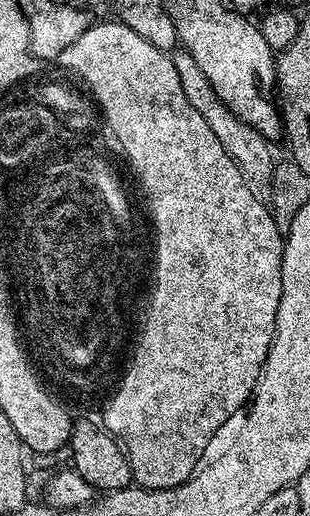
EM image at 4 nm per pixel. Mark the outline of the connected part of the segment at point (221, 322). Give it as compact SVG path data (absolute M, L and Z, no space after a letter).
M119 20L111 21L112 22L100 22L97 26L96 23L89 25L88 29L82 32L82 36L78 36L78 40L74 40L74 44L70 44L70 48L66 48L60 53L58 62L59 65L64 65L61 67L63 67L65 71L71 72L81 83L83 83L86 87L87 93L94 99L99 113L102 115L103 121L106 123L107 129L108 126L112 129L112 134L116 137L117 144L124 149L124 154L128 157L128 162L132 165L132 170L136 173L136 178L140 181L141 188L144 189L144 198L148 201L148 214L152 217L152 221L150 222L151 233L153 234L157 232L157 230L160 230L160 286L156 286L156 302L152 302L152 318L148 318L148 330L144 330L144 342L140 342L140 354L136 354L136 366L132 366L132 374L128 374L128 382L124 382L124 390L120 390L120 394L112 390L110 397L108 398L109 402L104 406L104 426L108 429L105 431L107 431L111 437L115 438L116 441L124 447L124 453L128 455L128 463L132 469L133 483L145 490L165 490L166 488L180 486L196 473L198 467L201 465L202 459L200 459L200 457L203 456L204 449L208 446L208 441L219 432L220 426L226 425L227 422L231 420L232 414L238 413L240 409L243 411L246 403L253 397L256 389L256 381L260 375L260 368L266 360L268 349L272 343L272 337L276 331L278 304L280 303L280 297L282 296L282 260L284 259L285 235L276 227L276 221L273 220L272 212L268 209L267 205L256 200L253 193L246 188L238 164L227 154L226 149L224 149L222 144L218 142L217 137L214 136L214 133L212 133L209 125L206 124L202 116L191 107L189 100L186 98L186 95L182 90L182 82L178 78L178 72L175 71L173 59L169 57L165 51L154 48L154 44L150 44L150 40L142 40L142 36L138 36L138 32L134 32L134 28L126 28L126 24L122 24Z

